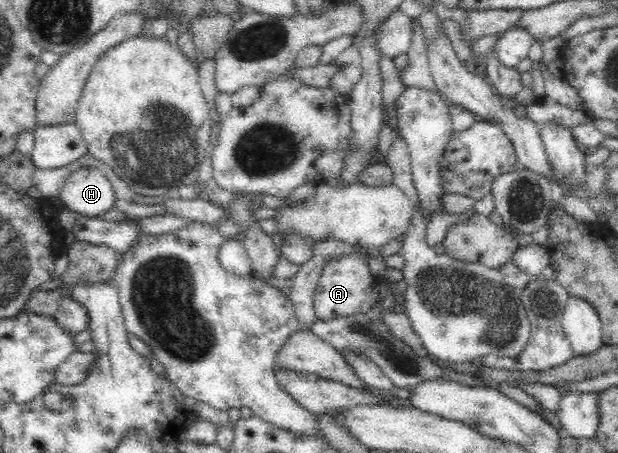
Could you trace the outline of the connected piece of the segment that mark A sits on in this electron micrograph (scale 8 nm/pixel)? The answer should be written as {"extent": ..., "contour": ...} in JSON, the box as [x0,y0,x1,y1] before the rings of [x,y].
{"extent":[314,254,376,320],"contour":[[[344,254],[330,258],[323,267],[322,275],[314,291],[314,313],[317,319],[327,320],[352,316],[370,311],[375,303],[372,288],[376,278],[368,270],[368,257],[360,254]]]}

